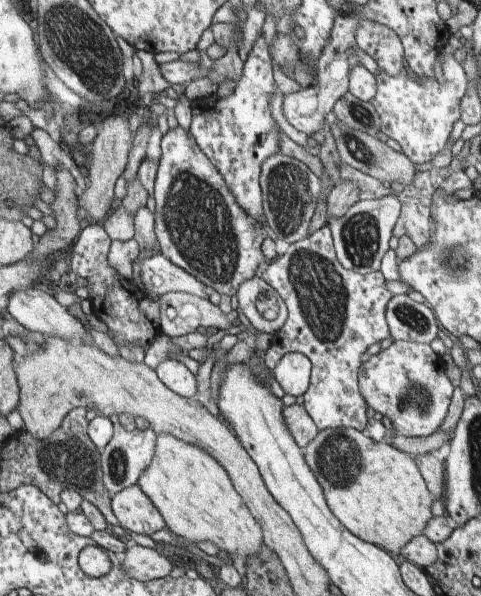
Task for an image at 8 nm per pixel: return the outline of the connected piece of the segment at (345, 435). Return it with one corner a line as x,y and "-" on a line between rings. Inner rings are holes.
353,428
319,430
316,438
304,449
304,456
317,481
324,489
324,496
333,515
358,538
371,542
396,558
414,537
423,534
424,527
433,517
433,495
428,490
419,466
413,456
385,441
376,442

